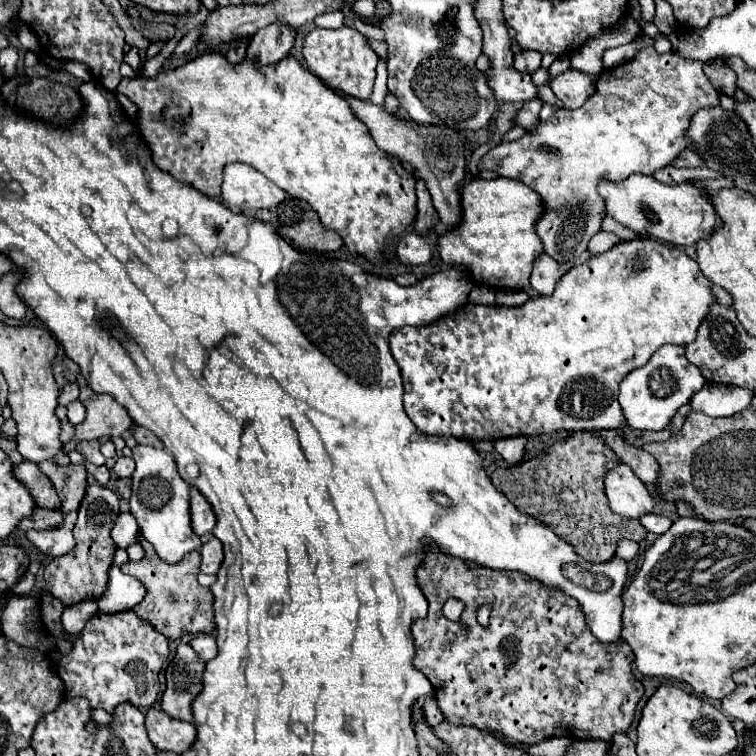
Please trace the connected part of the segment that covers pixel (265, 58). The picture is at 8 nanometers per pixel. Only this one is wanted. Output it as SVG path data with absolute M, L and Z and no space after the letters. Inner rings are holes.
M267 26L259 30L251 40L247 48L247 58L255 62L257 66L263 64L275 64L281 62L285 56L289 56L289 50L293 48L297 32L287 26Z

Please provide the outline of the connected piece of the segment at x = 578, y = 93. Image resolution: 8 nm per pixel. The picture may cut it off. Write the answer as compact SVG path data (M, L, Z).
M567 70L549 82L555 96L561 100L565 110L577 110L595 92L595 78L577 70Z

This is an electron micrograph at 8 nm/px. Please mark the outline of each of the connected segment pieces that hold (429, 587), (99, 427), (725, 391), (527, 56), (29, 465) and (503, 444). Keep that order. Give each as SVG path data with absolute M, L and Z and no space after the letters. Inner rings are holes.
M431 546L427 550L427 556L423 560L423 564L417 568L417 580L419 580L419 586L429 602L429 614L427 618L423 620L417 620L413 622L411 626L411 634L415 638L415 648L417 648L417 656L413 660L415 668L421 670L433 684L433 692L435 692L435 700L439 704L439 710L441 714L445 716L447 722L453 722L455 726L463 724L463 726L475 726L477 730L481 732L487 732L491 736L499 736L501 742L509 744L509 746L515 746L515 744L525 744L525 746L533 746L533 744L539 744L543 742L545 738L551 738L551 736L565 736L565 738L573 738L573 740L587 740L587 738L597 738L597 740L611 740L613 734L617 732L627 732L627 728L631 726L633 722L633 714L635 714L635 708L637 708L637 702L641 700L643 696L643 684L635 678L633 670L631 670L631 664L633 664L633 650L627 646L627 642L619 640L615 644L601 644L593 634L591 630L587 630L587 624L583 620L583 614L579 612L579 604L561 594L561 592L555 592L555 590L549 590L545 588L541 582L525 576L525 574L519 574L519 572L505 572L505 570L485 570L485 566L475 566L475 564L467 564L463 562L461 558L453 558L453 556L445 556L443 552L439 552L435 546ZM447 598L459 598L465 602L465 610L461 614L461 618L457 622L451 622L447 620L443 614L441 614L441 608L445 604ZM479 604L489 604L493 606L491 610L491 618L489 618L489 626L483 628L477 620L475 620L475 610Z
M77 374L75 378L81 386L79 400L87 408L87 418L75 426L75 436L71 442L65 444L65 454L59 454L55 458L55 462L60 466L68 465L70 462L74 464L84 462L82 455L73 450L79 442L97 440L101 436L121 436L127 428L133 426L127 410L123 410L123 406L119 406L115 398L111 398L111 394L95 394L87 386L81 374ZM69 450L73 451L69 452Z
M705 384L699 392L691 398L691 408L703 412L713 418L733 416L749 406L753 392L735 388L735 386L719 386L719 384Z
M523 50L515 54L515 70L519 72L535 72L541 66L541 54L533 50Z
M23 460L21 464L15 466L13 472L29 488L37 506L43 506L47 510L59 510L61 502L59 502L59 496L55 494L55 488L51 486L51 480L39 470L35 462Z
M515 436L515 438L501 438L497 442L493 442L493 448L499 456L503 456L503 460L507 460L509 464L519 464L523 460L525 454L525 446L527 446L529 436Z

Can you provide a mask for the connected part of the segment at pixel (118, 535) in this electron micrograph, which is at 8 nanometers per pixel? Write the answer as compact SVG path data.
M121 512L113 530L111 530L111 538L115 540L115 544L119 548L127 548L131 544L137 544L137 534L139 534L139 526L137 526L133 514Z

